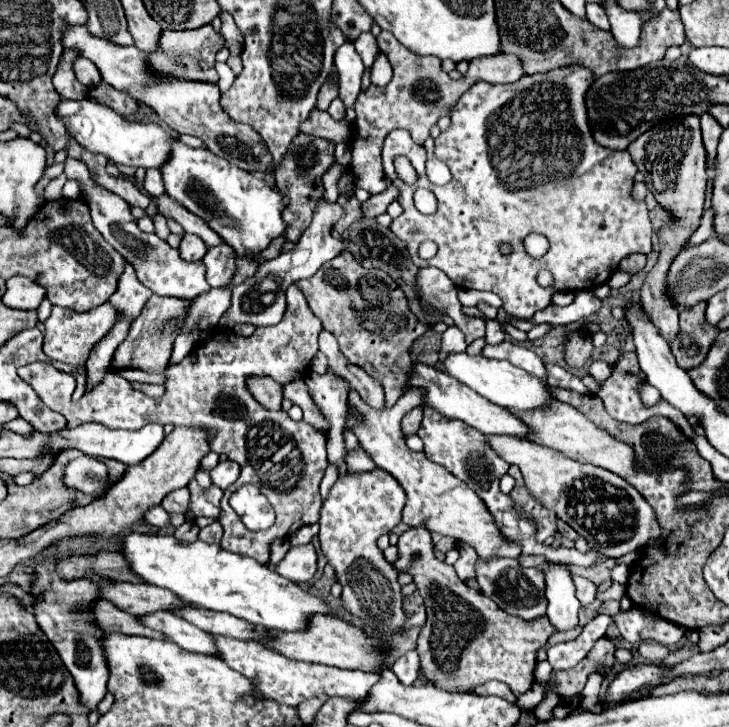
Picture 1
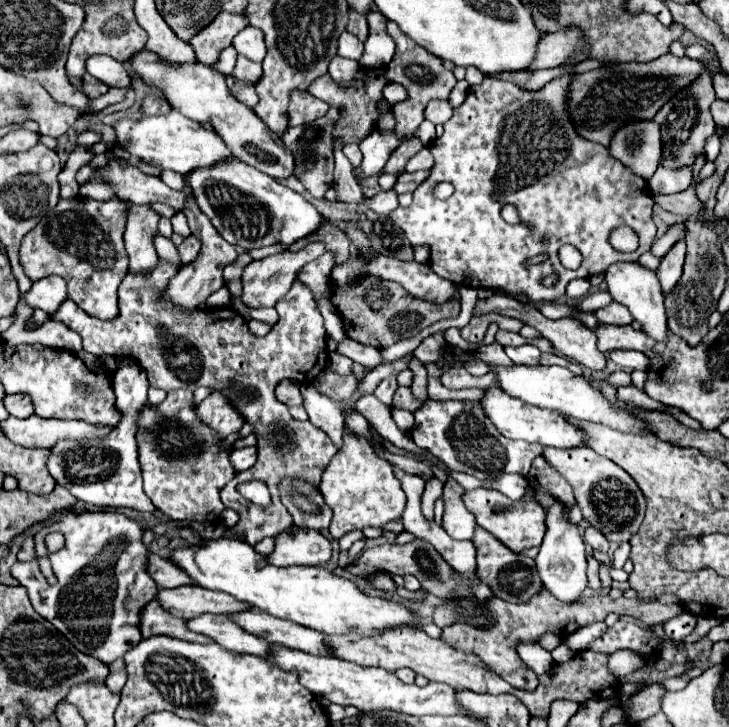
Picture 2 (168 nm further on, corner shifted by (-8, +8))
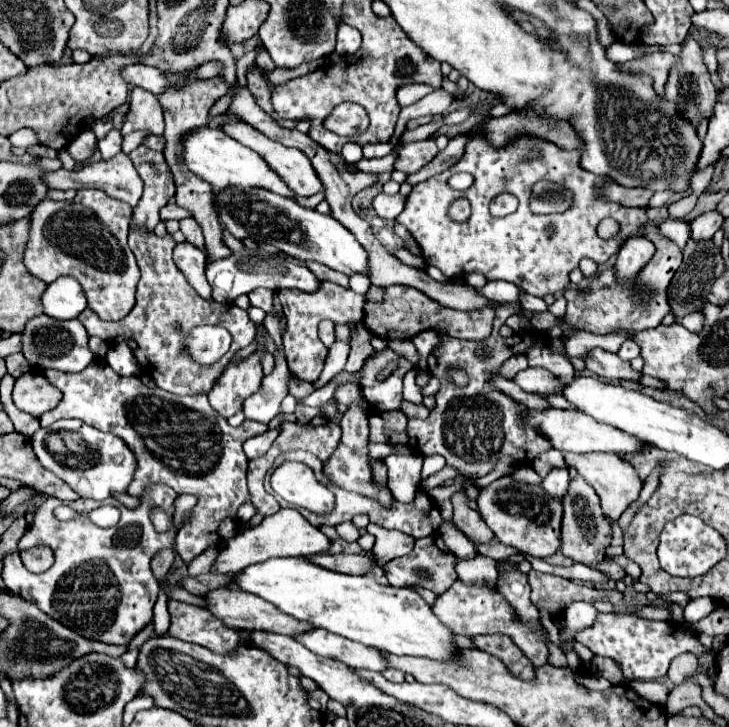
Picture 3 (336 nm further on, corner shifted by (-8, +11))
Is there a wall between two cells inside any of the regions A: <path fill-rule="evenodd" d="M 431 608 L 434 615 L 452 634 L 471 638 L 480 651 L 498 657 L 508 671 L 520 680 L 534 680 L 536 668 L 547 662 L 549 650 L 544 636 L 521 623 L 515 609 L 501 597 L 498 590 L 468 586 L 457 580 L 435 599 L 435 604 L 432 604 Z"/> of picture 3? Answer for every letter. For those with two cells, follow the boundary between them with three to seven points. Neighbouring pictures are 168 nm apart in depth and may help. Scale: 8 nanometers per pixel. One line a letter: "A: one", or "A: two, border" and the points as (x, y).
A: two, border (471, 638), (476, 634), (507, 634), (521, 652), (537, 667)

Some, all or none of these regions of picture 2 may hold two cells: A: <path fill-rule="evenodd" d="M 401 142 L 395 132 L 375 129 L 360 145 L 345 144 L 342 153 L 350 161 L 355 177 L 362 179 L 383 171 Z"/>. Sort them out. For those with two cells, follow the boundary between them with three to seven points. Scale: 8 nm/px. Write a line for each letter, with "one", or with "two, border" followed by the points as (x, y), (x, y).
A: two, border (359, 145), (362, 158), (353, 169)

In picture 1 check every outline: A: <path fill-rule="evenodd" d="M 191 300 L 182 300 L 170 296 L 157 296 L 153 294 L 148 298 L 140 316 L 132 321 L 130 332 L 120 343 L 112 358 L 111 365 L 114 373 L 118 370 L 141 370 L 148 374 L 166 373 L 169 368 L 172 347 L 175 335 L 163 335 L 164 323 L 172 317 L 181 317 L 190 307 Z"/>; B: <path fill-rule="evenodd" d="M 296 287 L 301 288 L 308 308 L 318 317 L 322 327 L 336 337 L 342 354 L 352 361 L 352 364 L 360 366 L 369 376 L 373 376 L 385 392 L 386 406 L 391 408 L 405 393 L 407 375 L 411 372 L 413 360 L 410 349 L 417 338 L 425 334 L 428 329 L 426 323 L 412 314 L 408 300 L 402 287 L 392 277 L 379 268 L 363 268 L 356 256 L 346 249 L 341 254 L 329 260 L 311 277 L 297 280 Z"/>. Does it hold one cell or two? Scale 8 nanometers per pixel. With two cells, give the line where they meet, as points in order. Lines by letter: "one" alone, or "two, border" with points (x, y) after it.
A: one
B: one

